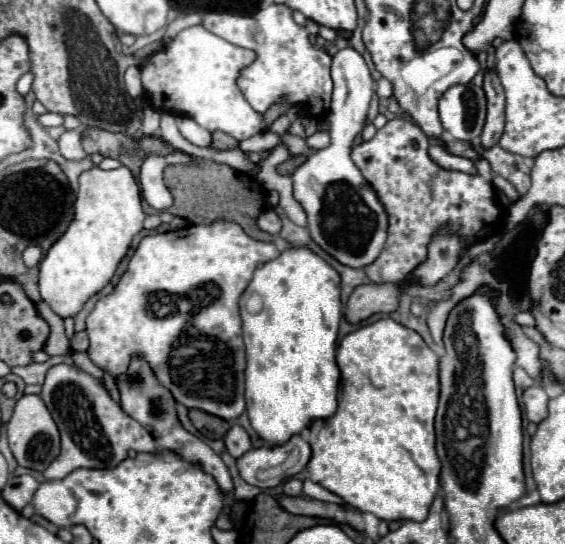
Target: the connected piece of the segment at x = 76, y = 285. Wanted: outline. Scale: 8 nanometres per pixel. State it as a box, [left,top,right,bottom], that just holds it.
[38,166,146,318]

